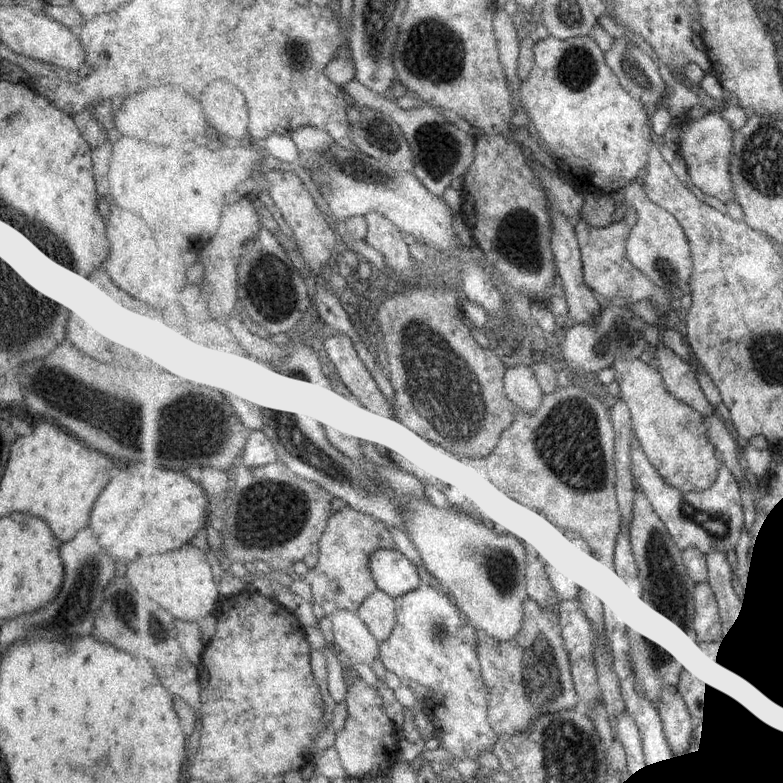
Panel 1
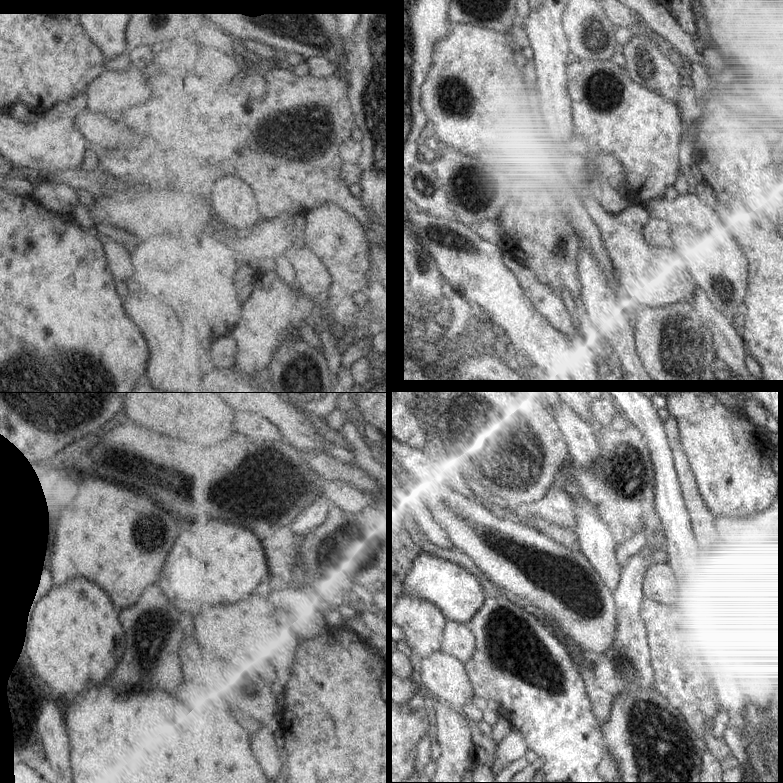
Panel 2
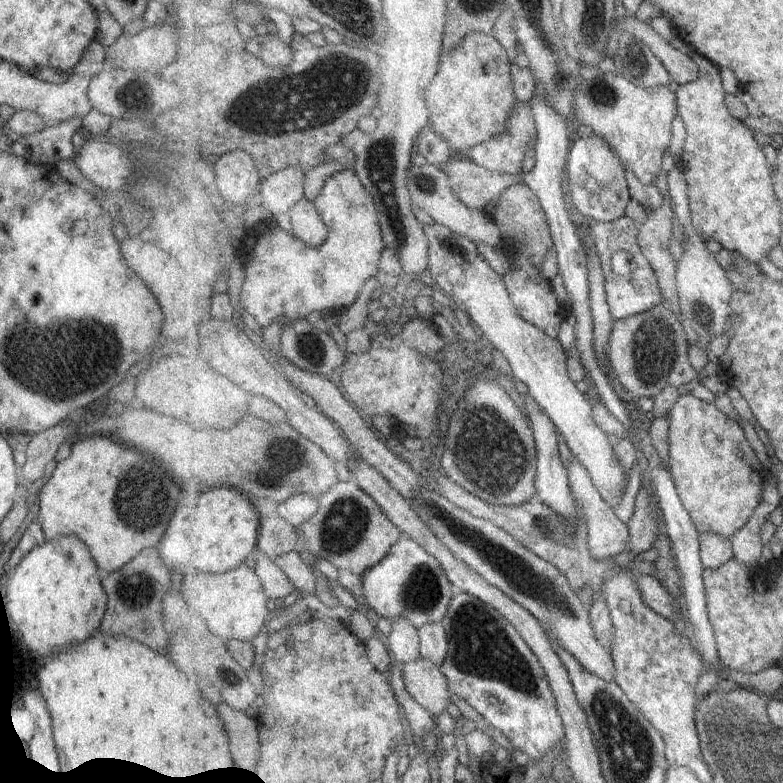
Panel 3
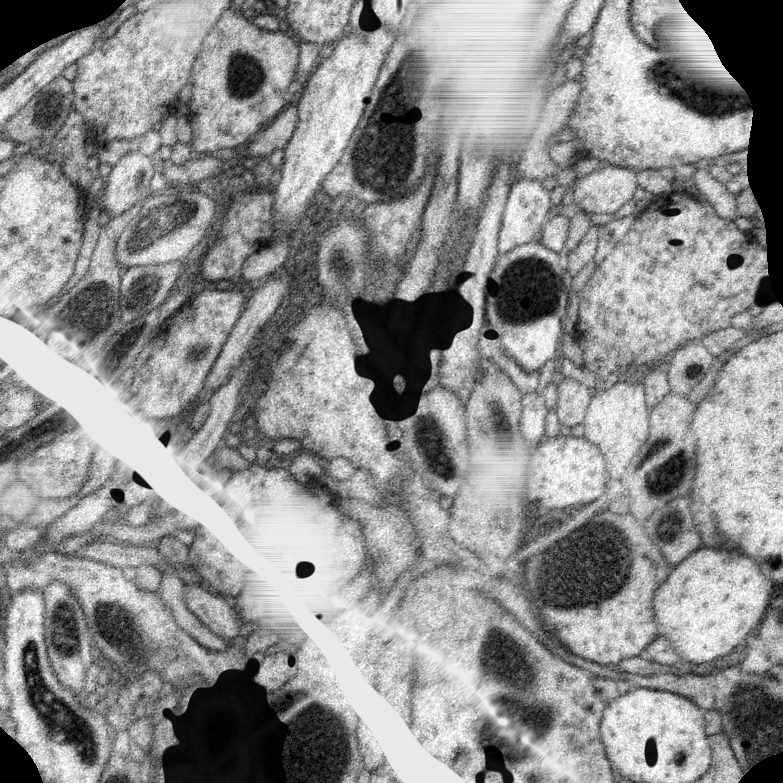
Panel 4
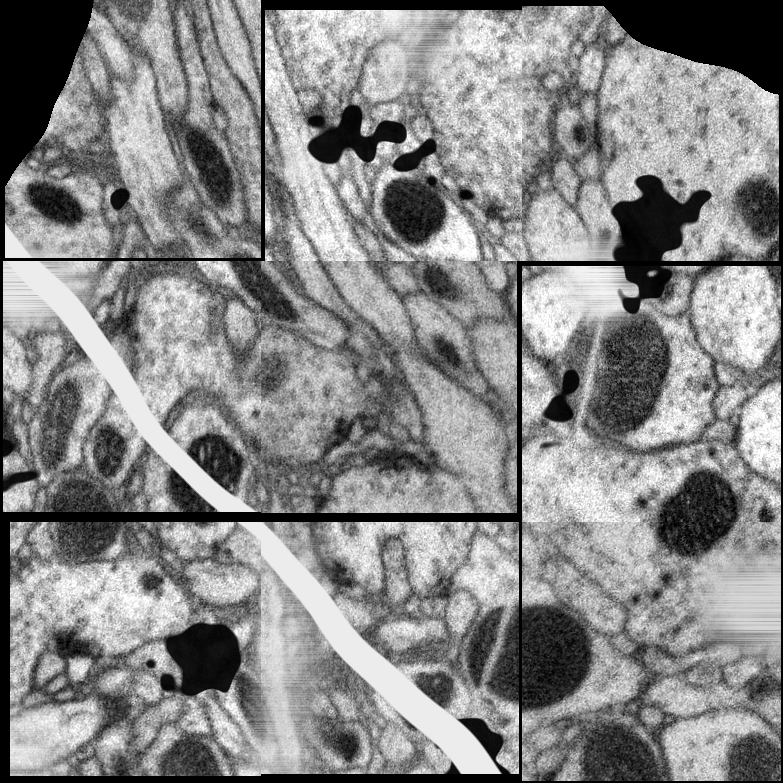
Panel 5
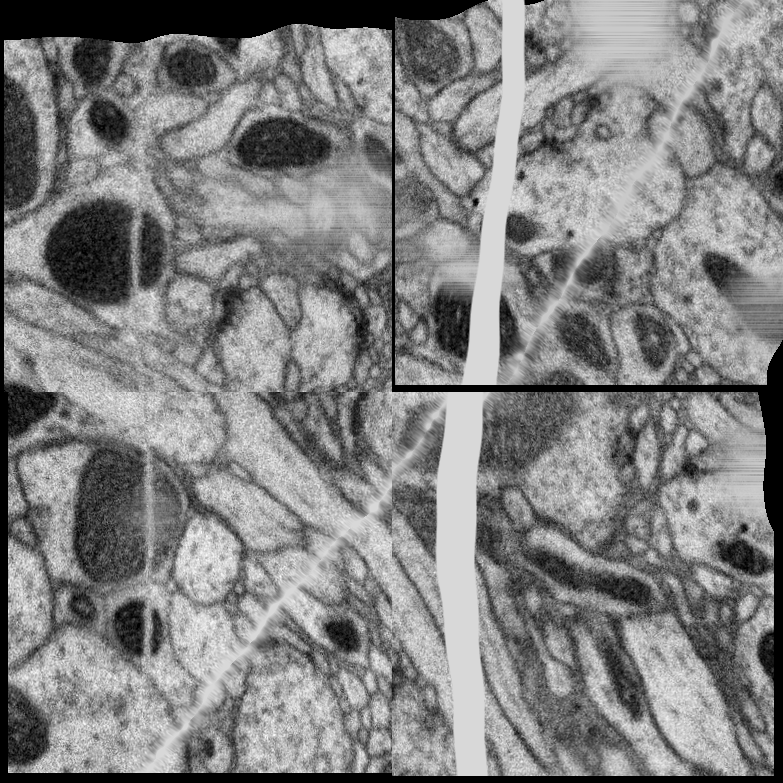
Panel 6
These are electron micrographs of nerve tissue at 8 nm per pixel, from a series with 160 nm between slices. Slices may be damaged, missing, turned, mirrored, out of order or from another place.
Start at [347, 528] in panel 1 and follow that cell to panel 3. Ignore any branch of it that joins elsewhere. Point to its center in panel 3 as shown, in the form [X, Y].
[405, 640]

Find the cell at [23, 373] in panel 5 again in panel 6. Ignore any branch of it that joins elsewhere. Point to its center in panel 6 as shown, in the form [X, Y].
[712, 417]

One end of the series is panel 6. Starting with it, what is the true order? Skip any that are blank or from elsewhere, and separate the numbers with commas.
6, 5, 4, 3, 2, 1

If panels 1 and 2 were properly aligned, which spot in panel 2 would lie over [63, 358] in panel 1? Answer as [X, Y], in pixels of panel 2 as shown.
[106, 424]

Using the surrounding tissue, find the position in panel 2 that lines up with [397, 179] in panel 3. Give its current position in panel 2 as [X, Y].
[412, 185]

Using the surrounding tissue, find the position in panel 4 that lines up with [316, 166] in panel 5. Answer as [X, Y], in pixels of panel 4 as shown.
[495, 196]

